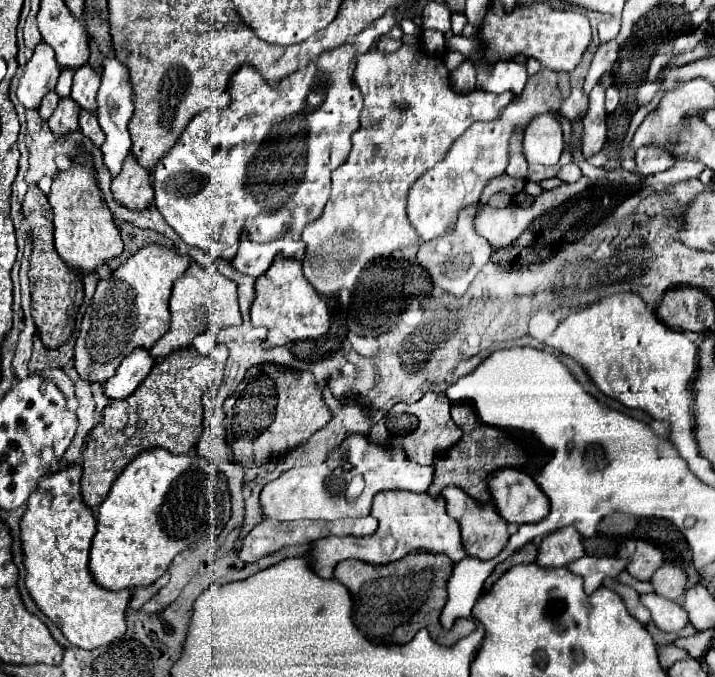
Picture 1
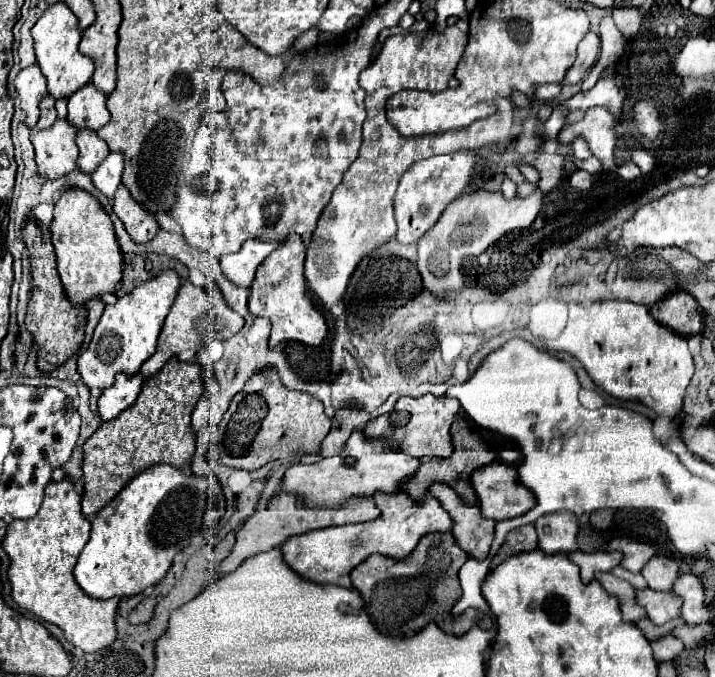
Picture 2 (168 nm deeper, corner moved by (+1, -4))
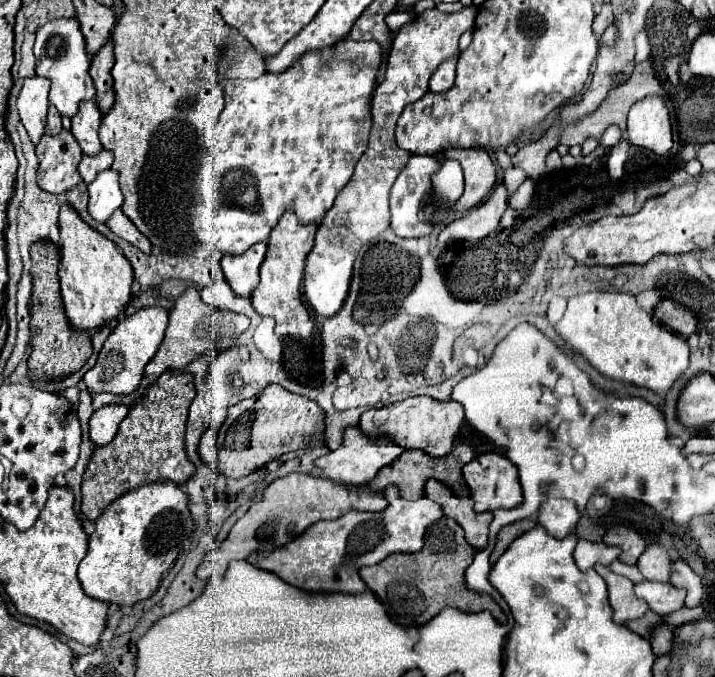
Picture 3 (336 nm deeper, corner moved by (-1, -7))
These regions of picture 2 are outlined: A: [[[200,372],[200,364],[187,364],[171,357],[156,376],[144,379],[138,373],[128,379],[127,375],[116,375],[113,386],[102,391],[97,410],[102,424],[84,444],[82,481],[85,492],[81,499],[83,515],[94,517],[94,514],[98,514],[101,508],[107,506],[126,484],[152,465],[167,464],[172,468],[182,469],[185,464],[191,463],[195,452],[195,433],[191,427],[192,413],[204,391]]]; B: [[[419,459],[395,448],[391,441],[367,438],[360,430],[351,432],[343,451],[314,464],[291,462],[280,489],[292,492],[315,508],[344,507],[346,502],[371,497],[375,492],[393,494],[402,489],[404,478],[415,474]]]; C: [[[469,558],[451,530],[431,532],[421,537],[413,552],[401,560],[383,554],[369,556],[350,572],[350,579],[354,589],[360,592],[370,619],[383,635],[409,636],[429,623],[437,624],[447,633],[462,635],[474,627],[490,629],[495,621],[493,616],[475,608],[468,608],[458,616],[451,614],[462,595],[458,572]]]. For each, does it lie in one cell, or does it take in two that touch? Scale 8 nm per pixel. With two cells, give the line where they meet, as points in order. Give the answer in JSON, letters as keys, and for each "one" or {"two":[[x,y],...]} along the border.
{"A":{"two":[[144,379],[140,392],[132,404],[115,417],[102,422]]},"B":"one","C":"one"}

